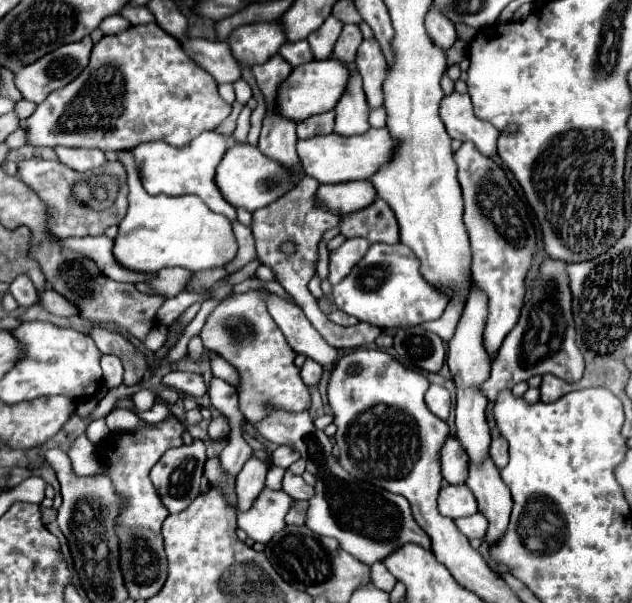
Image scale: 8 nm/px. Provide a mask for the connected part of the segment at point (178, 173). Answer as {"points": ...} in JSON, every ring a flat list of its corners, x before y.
{"points":[[203,131,199,133,195,139,191,139,191,143,183,145,183,147,173,147,167,145,165,141,149,141,149,143,141,143,133,149,135,153,135,161,139,165,141,171,141,179,143,179,143,187,147,189,147,193,151,195,199,195,205,205,215,211,225,215,229,221,237,219,235,207,225,201,225,197,221,195,217,183,215,183,215,169,221,163,225,151,227,151,227,137,217,133,217,131]]}

